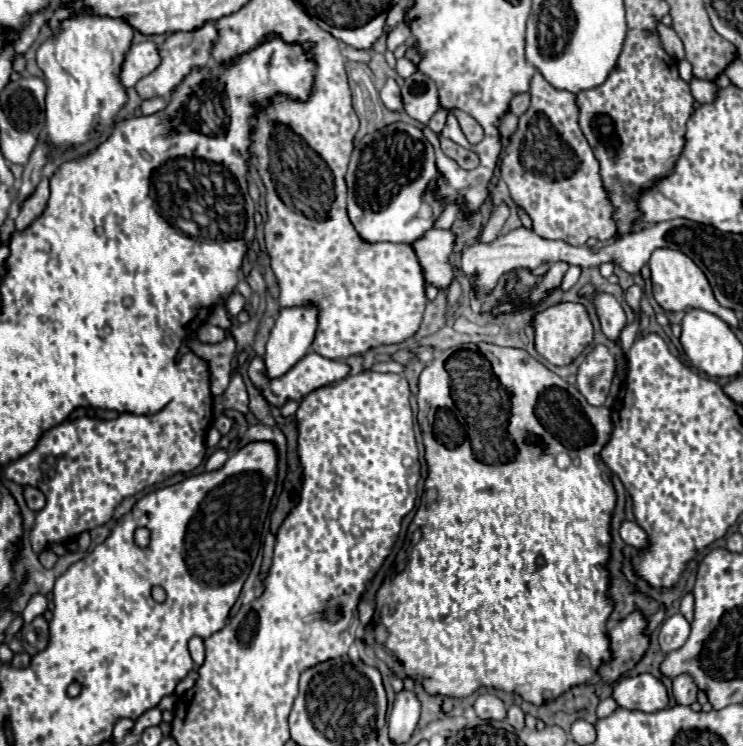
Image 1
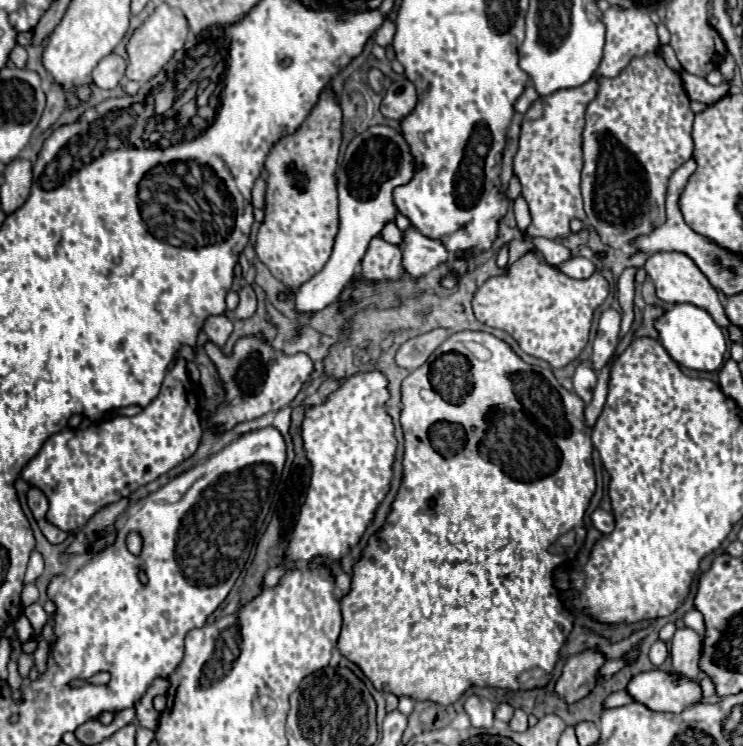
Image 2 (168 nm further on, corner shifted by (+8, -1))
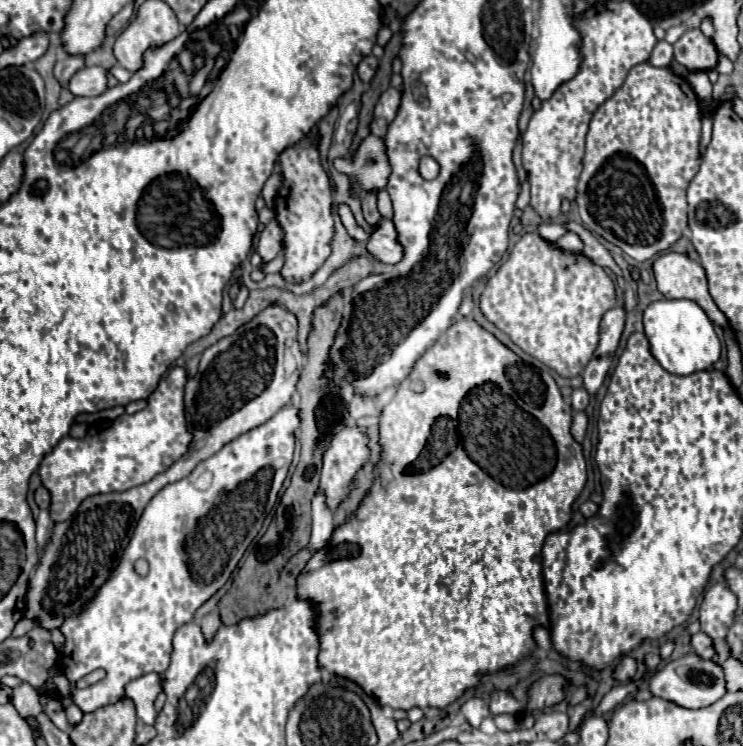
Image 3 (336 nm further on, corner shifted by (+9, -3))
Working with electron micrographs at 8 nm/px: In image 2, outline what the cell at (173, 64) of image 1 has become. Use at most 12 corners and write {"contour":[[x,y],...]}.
{"contour":[[160,3],[126,45],[126,77],[146,83],[184,47],[188,21]]}

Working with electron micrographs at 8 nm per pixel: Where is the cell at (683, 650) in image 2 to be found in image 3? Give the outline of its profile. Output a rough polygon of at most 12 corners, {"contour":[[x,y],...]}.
{"contour":[[695,633],[689,645],[701,659],[715,655],[713,643],[705,633]]}

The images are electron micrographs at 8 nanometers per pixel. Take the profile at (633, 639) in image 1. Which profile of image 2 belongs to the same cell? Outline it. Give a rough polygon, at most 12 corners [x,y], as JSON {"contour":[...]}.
{"contour":[[592,649],[568,657],[554,691],[566,703],[594,689],[604,657]]}

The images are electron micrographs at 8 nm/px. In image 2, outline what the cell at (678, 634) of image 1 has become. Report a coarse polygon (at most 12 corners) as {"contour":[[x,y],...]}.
{"contour":[[658,639],[650,649],[650,661],[660,667],[668,649]]}

